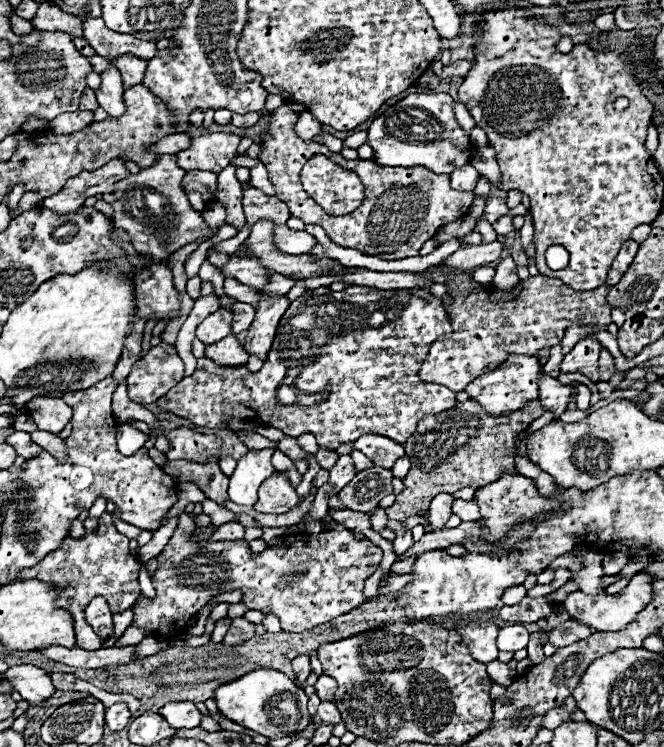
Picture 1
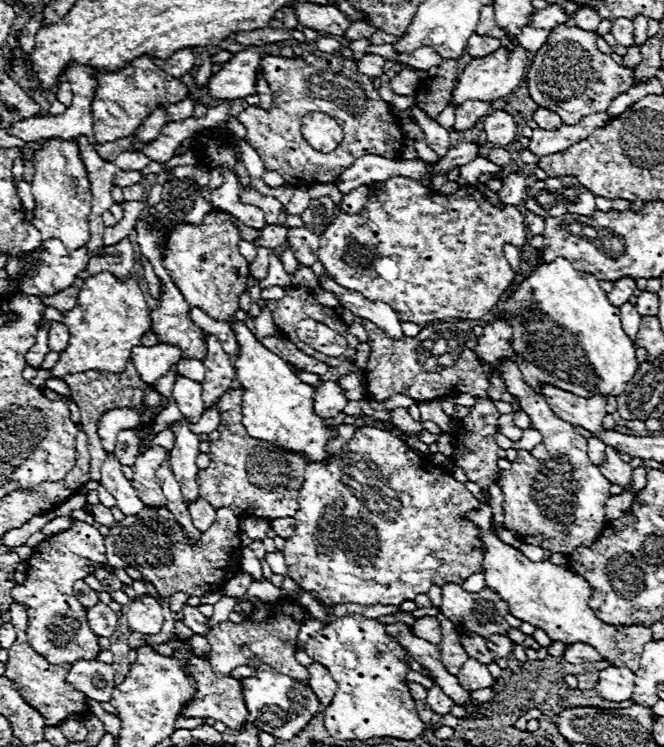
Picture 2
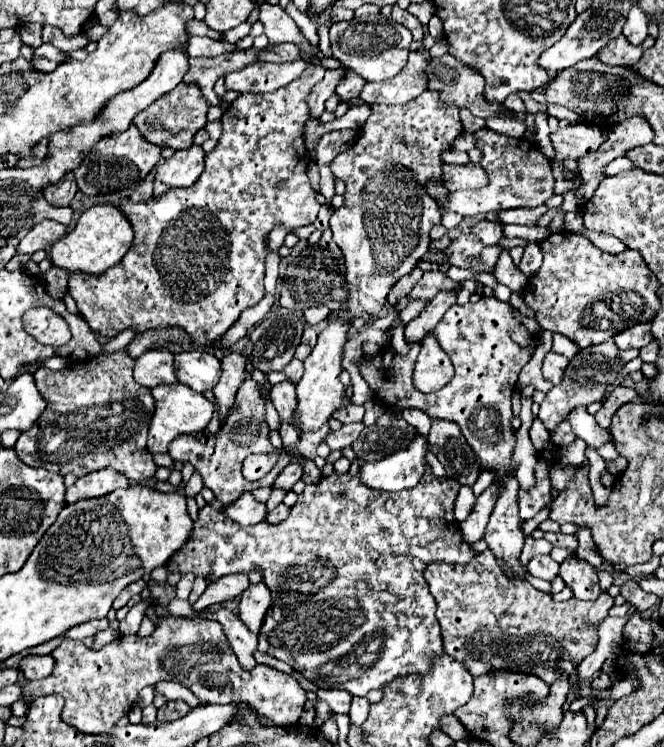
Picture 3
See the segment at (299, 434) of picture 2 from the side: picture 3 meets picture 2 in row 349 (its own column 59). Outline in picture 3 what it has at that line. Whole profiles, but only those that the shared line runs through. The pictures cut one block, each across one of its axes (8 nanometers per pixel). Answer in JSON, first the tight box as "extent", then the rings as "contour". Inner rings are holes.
{"extent":[50,204,134,274],"contour":[[[96,204],[82,212],[76,222],[76,228],[68,232],[68,236],[60,238],[50,248],[50,260],[58,268],[66,268],[68,272],[86,272],[86,274],[102,274],[106,268],[118,264],[134,240],[134,228],[128,224],[124,212],[120,212],[114,204]]]}

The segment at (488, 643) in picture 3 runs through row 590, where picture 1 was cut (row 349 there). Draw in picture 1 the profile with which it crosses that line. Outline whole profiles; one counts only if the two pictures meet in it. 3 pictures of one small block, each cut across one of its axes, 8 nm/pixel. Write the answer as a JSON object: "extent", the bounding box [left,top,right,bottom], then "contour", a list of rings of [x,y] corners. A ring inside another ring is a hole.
{"extent":[420,272,612,392],"contour":[[[448,272],[446,278],[448,296],[452,296],[448,314],[454,330],[450,336],[442,336],[432,344],[428,358],[422,364],[420,378],[446,386],[452,392],[464,390],[474,378],[498,368],[512,354],[536,356],[538,350],[556,346],[570,326],[592,324],[606,328],[610,324],[612,308],[606,302],[606,284],[592,292],[574,292],[560,280],[550,280],[548,276],[538,274],[520,280],[508,290],[500,290],[492,284],[472,290],[478,286],[472,272]]]}

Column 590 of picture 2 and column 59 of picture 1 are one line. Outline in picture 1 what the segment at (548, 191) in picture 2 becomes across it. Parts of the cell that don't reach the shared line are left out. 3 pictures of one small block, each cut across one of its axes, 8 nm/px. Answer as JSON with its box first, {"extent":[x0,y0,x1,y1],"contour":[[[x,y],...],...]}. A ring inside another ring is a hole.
{"extent":[42,160,128,214],"contour":[[[110,160],[104,168],[96,172],[82,172],[70,178],[62,192],[54,194],[52,198],[44,198],[42,204],[60,214],[78,210],[90,196],[112,194],[112,184],[116,184],[116,180],[124,180],[124,176],[128,176],[124,162]]]}

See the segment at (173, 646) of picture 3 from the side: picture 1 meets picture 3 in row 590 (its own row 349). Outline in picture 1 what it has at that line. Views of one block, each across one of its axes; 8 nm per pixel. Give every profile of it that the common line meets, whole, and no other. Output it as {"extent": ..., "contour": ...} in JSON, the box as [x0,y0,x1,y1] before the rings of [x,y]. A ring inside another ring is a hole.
{"extent":[128,342,184,404],"contour":[[[162,342],[156,347],[151,347],[142,360],[138,360],[130,374],[128,374],[128,396],[138,404],[152,404],[164,392],[174,388],[184,378],[184,364],[177,354],[174,346]]]}

